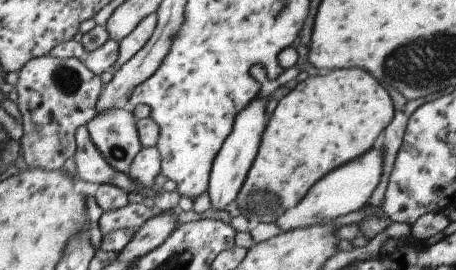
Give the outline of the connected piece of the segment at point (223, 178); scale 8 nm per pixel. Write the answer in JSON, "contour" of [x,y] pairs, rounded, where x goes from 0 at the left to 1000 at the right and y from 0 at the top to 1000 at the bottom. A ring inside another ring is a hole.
{"contour":[[[570,359],[553,363],[524,415],[511,433],[507,481],[485,530],[471,585],[467,589],[452,711],[461,733],[461,770],[465,778],[487,778],[515,741],[518,719],[533,681],[533,663],[559,585],[572,500],[586,459],[586,422],[581,422],[583,367]]]}

